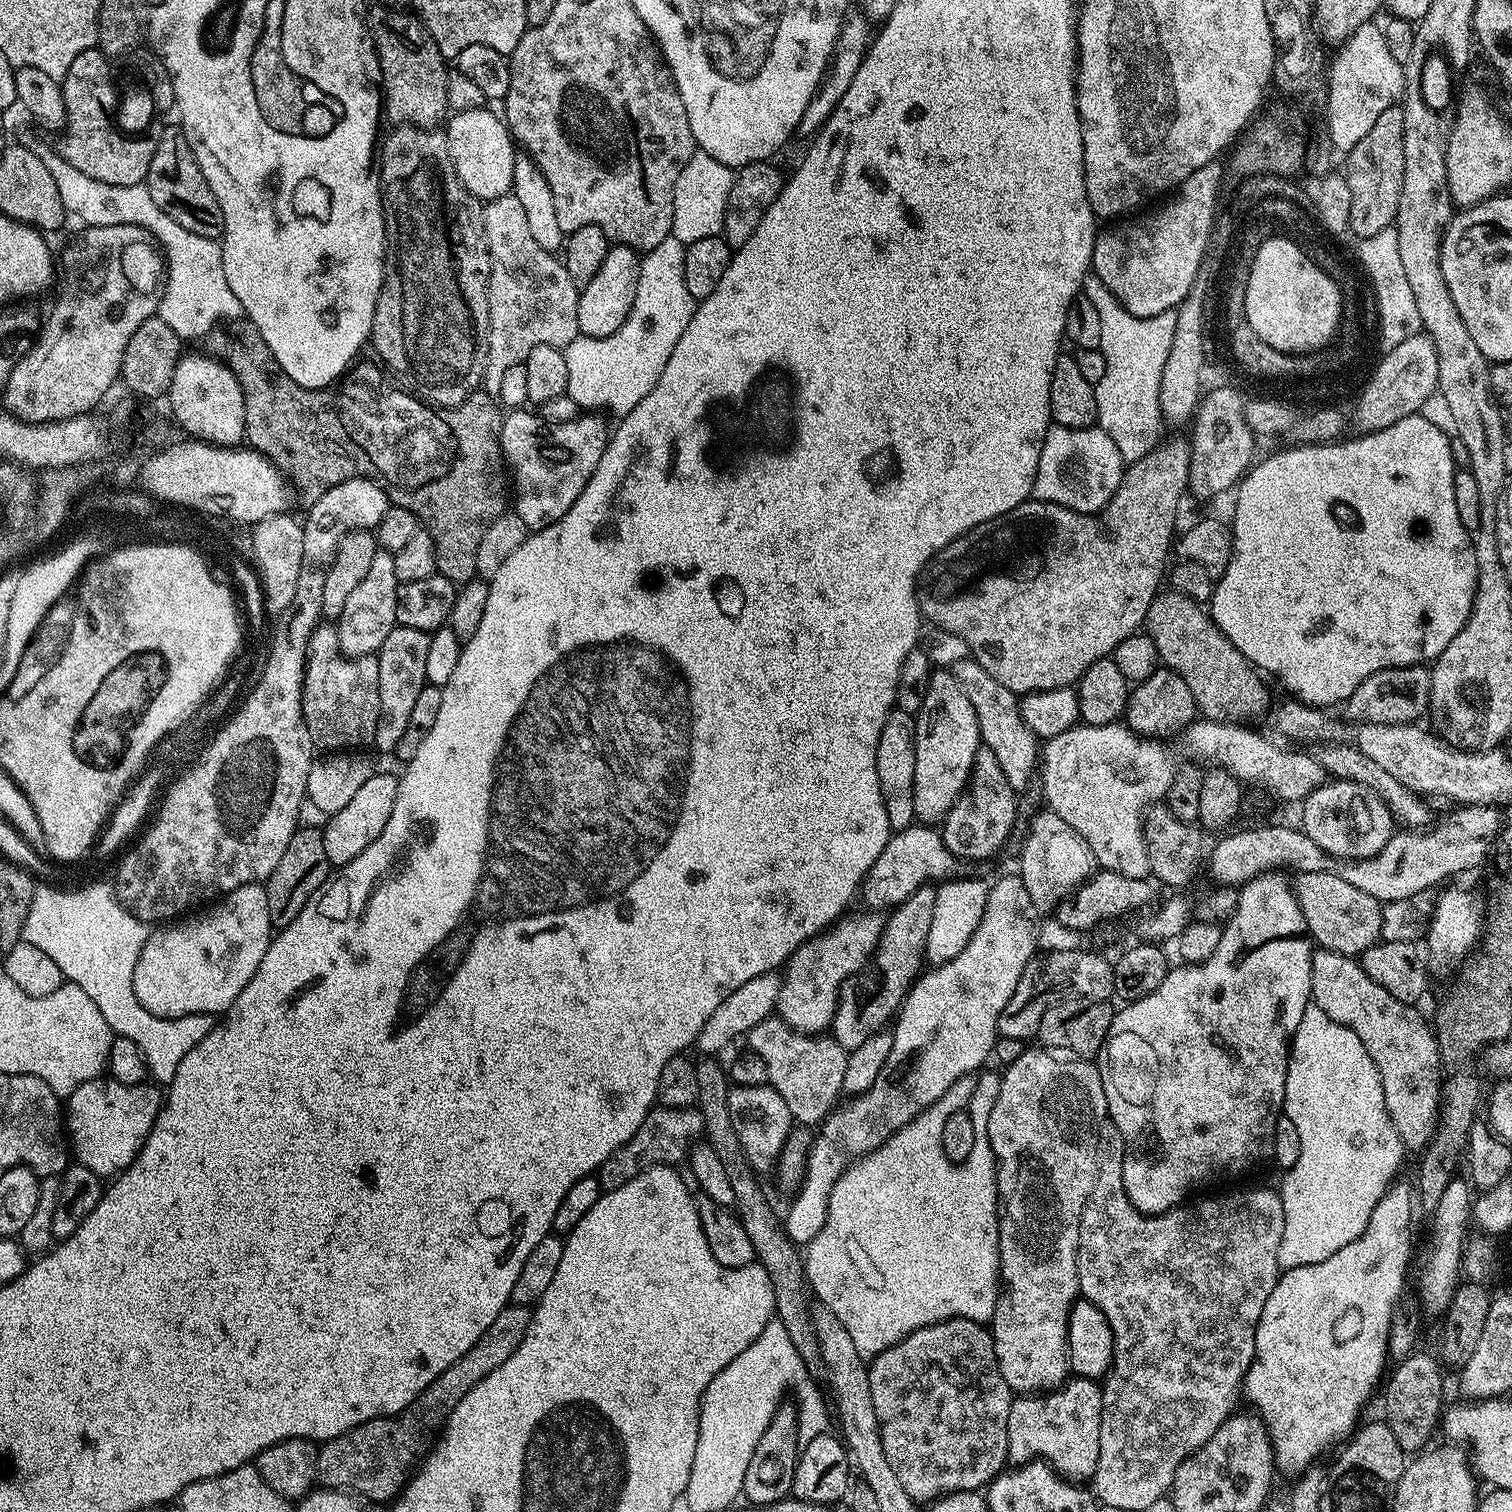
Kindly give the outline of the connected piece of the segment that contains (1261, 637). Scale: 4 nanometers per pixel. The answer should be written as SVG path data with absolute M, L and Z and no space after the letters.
M1415 414L1402 418L1397 424L1390 426L1388 429L1378 430L1368 435L1360 434L1356 438L1357 440L1344 438L1339 442L1331 444L1305 444L1303 446L1285 447L1285 452L1276 452L1273 456L1266 457L1261 464L1259 461L1241 479L1238 487L1235 489L1237 506L1230 517L1232 557L1226 566L1226 570L1215 581L1210 601L1212 620L1220 628L1222 634L1242 652L1253 666L1259 669L1261 673L1267 674L1269 672L1270 675L1277 676L1284 683L1285 690L1288 691L1285 693L1291 694L1295 699L1302 701L1304 704L1310 704L1313 708L1321 710L1331 709L1331 704L1343 705L1350 698L1350 694L1354 694L1354 690L1358 690L1361 682L1366 678L1370 678L1370 674L1374 674L1378 670L1405 668L1411 664L1424 664L1425 662L1435 661L1436 657L1442 654L1442 650L1446 650L1446 646L1450 646L1454 634L1458 634L1458 630L1462 630L1462 626L1466 626L1466 622L1470 618L1470 610L1474 606L1476 579L1478 578L1478 566L1476 565L1474 546L1472 545L1473 537L1470 535L1470 530L1466 526L1462 526L1462 518L1458 518L1458 506L1454 502L1454 474L1458 468L1452 463L1449 433L1448 435L1444 433L1434 421L1427 420L1424 414Z

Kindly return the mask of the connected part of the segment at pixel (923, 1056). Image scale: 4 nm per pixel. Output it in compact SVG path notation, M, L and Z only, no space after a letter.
M1019 874L1002 877L997 884L991 885L985 912L965 948L954 959L929 967L912 985L895 1017L896 1029L892 1028L890 1032L893 1046L878 1078L864 1093L849 1099L849 1104L841 1103L833 1108L819 1125L820 1133L811 1141L803 1180L792 1196L794 1198L788 1208L788 1217L785 1215L782 1220L784 1230L793 1244L806 1246L818 1234L818 1230L822 1230L834 1182L838 1182L854 1158L862 1157L882 1146L882 1142L886 1142L898 1130L902 1130L902 1126L906 1126L915 1116L942 1098L954 1082L985 1067L984 1059L987 1056L989 1059L996 1047L998 1018L1006 1002L1010 1002L1018 986L1018 978L1022 978L1022 970L1026 970L1033 956L1037 955L1036 919L1036 907L1034 902L1030 902L1030 893Z

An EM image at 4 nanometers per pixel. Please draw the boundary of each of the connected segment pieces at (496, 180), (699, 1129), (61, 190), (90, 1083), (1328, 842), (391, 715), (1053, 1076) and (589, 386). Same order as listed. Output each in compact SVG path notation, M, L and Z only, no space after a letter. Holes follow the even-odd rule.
M487 107L457 112L447 121L446 135L450 158L462 186L482 202L499 200L511 193L514 178L514 158L518 155L514 137L499 115ZM516 147L516 148L515 148Z
M654 1106L646 1114L642 1126L630 1138L630 1142L621 1144L606 1162L598 1170L600 1187L604 1192L618 1190L618 1186L626 1186L630 1178L634 1178L639 1172L654 1167L655 1164L667 1164L676 1166L688 1156L690 1149L705 1135L704 1115L698 1110L688 1110L683 1113L684 1124L676 1124L677 1109Z
M36 136L23 137L23 144L38 158L58 185L58 194L62 194L65 213L85 220L85 225L98 226L142 226L156 239L162 249L166 261L166 279L162 284L158 315L174 334L178 334L181 342L207 337L210 329L221 322L235 322L244 316L244 307L234 298L234 290L230 290L226 282L226 270L222 270L222 250L216 240L206 238L202 234L194 234L186 230L186 226L178 226L166 210L162 210L150 198L147 183L134 186L110 186L110 182L98 182L82 174L82 170L74 170L66 158L62 158L55 147L43 144Z
M97 1078L87 1080L85 1084L72 1091L72 1095L66 1100L66 1135L70 1141L71 1151L79 1163L85 1164L102 1178L115 1177L134 1163L162 1107L161 1089L151 1086L156 1087L148 1082L123 1084L111 1078Z
M1329 779L1322 787L1315 788L1302 802L1304 824L1302 830L1322 850L1343 860L1365 860L1382 850L1394 834L1392 811L1374 790L1353 780Z
M397 626L386 634L386 642L382 642L376 656L378 662L378 730L374 730L372 744L380 752L395 753L398 742L402 742L402 734L406 734L406 726L410 726L410 713L414 710L418 694L422 694L424 685L428 683L426 676L426 658L429 657L431 635L422 630Z
M1025 1047L1022 1058L1018 1062L1007 1065L1003 1069L1000 1081L1002 1090L998 1090L998 1102L994 1102L993 1112L986 1117L988 1133L986 1139L992 1148L996 1159L996 1195L1000 1198L1000 1279L1008 1289L1001 1291L996 1298L996 1309L990 1321L990 1331L994 1342L994 1354L998 1358L998 1370L1002 1370L1002 1378L1011 1386L1016 1394L1040 1394L1045 1390L1055 1390L1069 1379L1068 1366L1068 1319L1072 1305L1080 1296L1078 1282L1078 1230L1082 1210L1090 1198L1090 1190L1094 1190L1094 1178L1098 1178L1098 1162L1100 1161L1100 1147L1096 1131L1100 1123L1108 1115L1106 1090L1100 1077L1100 1070L1088 1058L1061 1058L1043 1047Z
M670 235L654 250L643 253L638 274L638 294L634 294L634 306L622 322L622 326L610 338L590 338L578 335L564 349L566 358L567 395L582 410L609 408L622 418L654 390L678 338L690 326L690 318L696 312L698 301L686 290L684 277L684 249L686 245Z

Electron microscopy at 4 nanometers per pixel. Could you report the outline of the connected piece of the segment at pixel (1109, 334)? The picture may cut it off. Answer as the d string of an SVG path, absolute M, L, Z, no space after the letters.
M1095 274L1085 279L1082 295L1090 298L1102 322L1099 350L1105 356L1105 373L1102 380L1094 385L1098 426L1114 438L1114 446L1118 446L1125 465L1130 465L1146 458L1150 450L1161 443L1160 431L1166 428L1158 394L1162 386L1162 370L1174 343L1174 326L1178 326L1178 318L1175 311L1154 314L1150 318L1130 314Z

